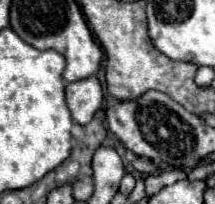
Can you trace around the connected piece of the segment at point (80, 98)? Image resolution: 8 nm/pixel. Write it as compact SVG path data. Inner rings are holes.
M87 77L83 81L67 83L65 93L71 117L79 125L87 125L93 119L93 115L101 109L103 89L97 77Z

